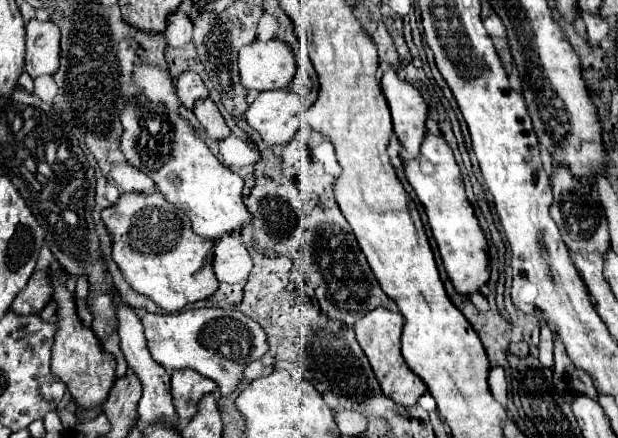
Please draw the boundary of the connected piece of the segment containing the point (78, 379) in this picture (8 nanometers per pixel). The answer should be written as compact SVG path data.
M51 274L53 280L53 300L59 302L59 310L57 310L57 318L59 318L59 330L55 336L55 344L53 344L53 360L51 360L51 372L53 376L57 376L69 390L69 394L73 396L73 402L81 408L81 410L91 410L95 406L99 406L107 396L109 390L115 382L115 362L109 354L105 354L99 346L97 336L87 330L81 320L77 318L75 312L75 302L73 302L73 294L65 288L67 282L67 274Z

